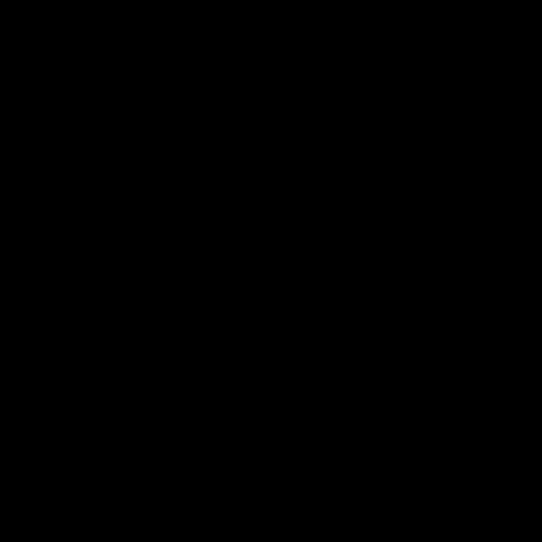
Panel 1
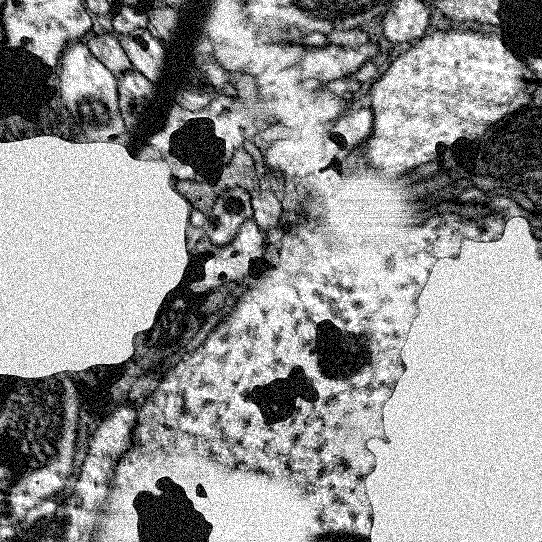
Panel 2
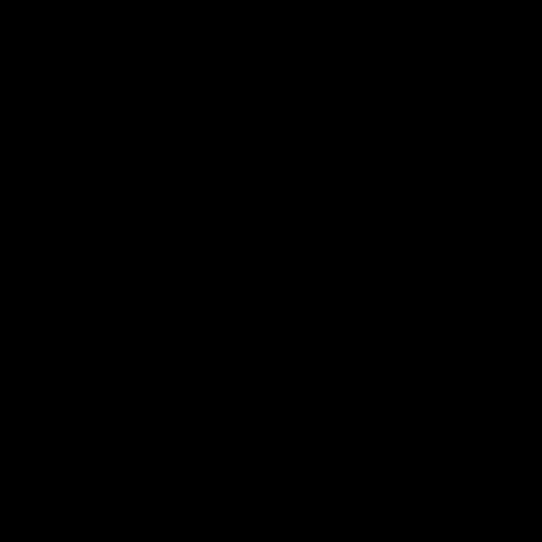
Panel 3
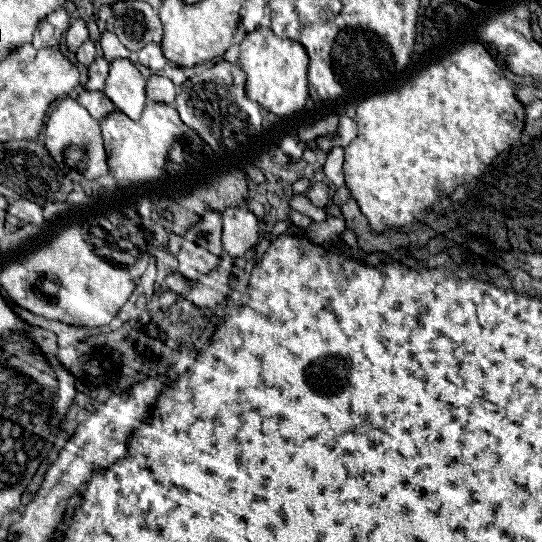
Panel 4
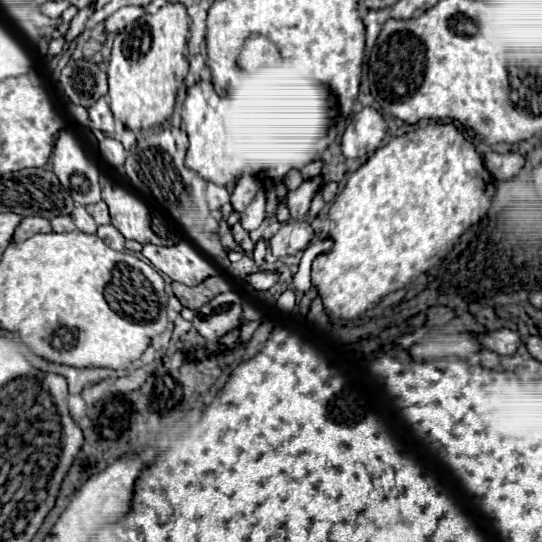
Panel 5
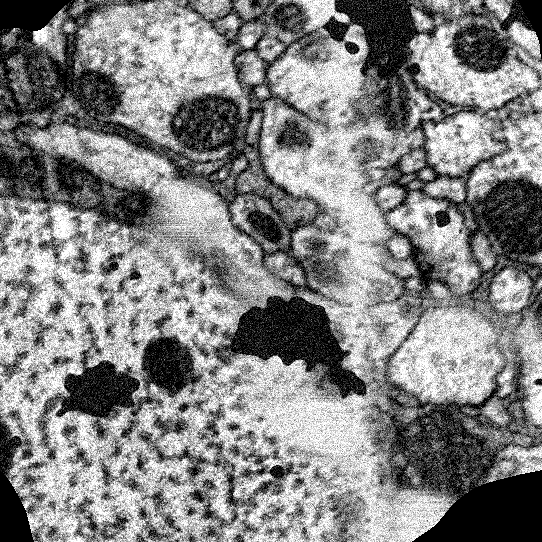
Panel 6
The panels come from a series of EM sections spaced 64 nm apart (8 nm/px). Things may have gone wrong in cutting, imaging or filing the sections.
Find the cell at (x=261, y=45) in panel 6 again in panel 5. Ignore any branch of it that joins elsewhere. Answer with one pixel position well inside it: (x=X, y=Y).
(x=100, y=213)

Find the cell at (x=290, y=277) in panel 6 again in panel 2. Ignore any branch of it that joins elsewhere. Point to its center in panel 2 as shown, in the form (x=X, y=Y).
(x=266, y=207)

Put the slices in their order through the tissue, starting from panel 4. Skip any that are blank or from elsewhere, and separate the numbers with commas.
4, 5, 2, 6

